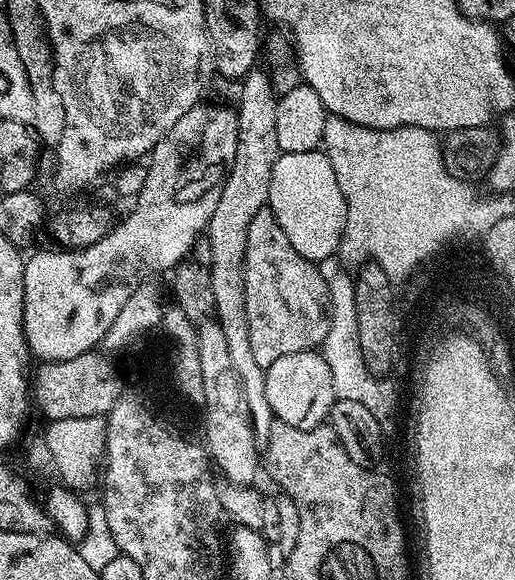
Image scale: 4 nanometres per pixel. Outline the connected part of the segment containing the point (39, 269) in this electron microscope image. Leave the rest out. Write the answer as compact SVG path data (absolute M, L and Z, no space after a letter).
M200 104L192 108L189 112L185 112L185 116L181 116L181 120L177 120L177 124L173 124L173 128L169 128L169 132L155 145L155 149L150 151L149 159L146 163L147 175L145 176L145 184L141 188L141 192L135 195L131 211L124 216L120 222L116 221L112 225L111 231L101 240L97 240L97 244L86 246L83 250L65 250L62 248L50 248L51 250L43 250L40 254L35 254L32 258L28 257L23 264L23 331L25 332L25 340L27 348L39 362L56 362L57 360L73 360L73 356L81 356L82 354L92 353L102 343L105 332L109 332L109 324L113 324L113 320L117 317L117 312L121 312L121 307L125 305L125 300L129 300L129 296L133 296L133 292L142 282L148 281L152 276L159 276L162 270L166 272L174 271L180 262L188 257L187 254L195 246L195 241L200 241L201 235L206 231L209 220L213 216L213 208L217 208L217 200L221 196L221 188L223 181L227 179L229 168L233 164L233 156L237 152L237 116L232 107L227 106L206 106Z

